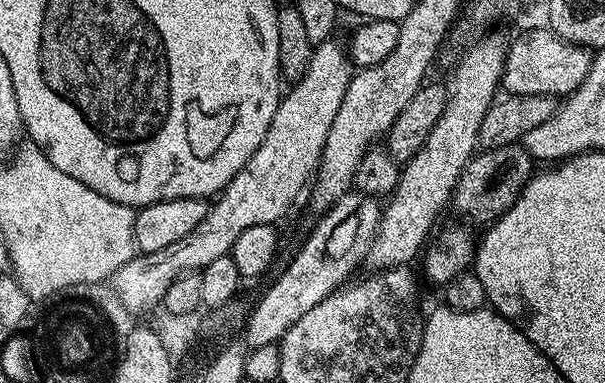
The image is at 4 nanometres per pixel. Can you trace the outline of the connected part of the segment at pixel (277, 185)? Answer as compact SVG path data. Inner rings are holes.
M331 39L322 41L314 47L314 54L306 68L306 74L293 82L289 87L290 94L283 96L278 103L276 115L272 115L272 123L266 132L264 143L248 159L248 163L241 171L228 182L226 188L217 194L216 200L211 204L204 219L200 219L200 224L180 243L172 243L172 247L164 247L164 251L155 253L138 253L131 261L124 263L120 271L116 271L112 278L112 288L116 296L122 301L122 306L126 308L127 314L146 313L149 309L158 309L162 304L164 295L176 279L180 279L186 273L201 271L208 267L216 259L227 256L231 247L240 239L248 227L260 227L261 225L274 225L290 209L290 204L302 193L302 188L308 185L313 178L318 161L322 157L322 148L328 139L328 131L332 131L332 119L336 119L336 113L340 111L340 105L344 103L345 92L348 91L350 80L356 72L355 66L350 60L350 54L345 48L337 45L337 40Z

